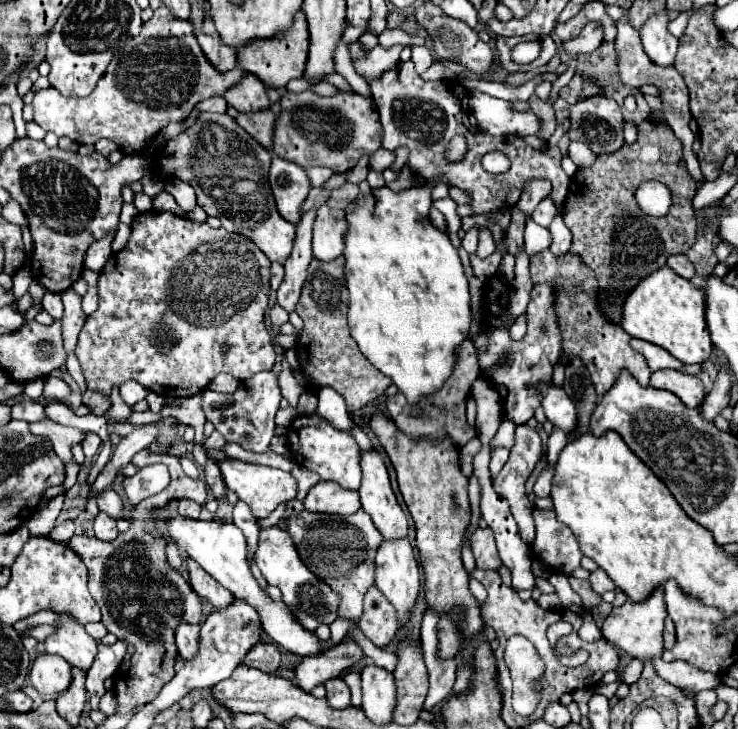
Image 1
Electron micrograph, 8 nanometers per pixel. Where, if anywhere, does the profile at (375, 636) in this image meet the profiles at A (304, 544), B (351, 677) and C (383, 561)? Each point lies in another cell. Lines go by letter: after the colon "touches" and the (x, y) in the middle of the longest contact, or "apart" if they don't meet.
A: touches (363, 601)
B: apart
C: touches (390, 603)

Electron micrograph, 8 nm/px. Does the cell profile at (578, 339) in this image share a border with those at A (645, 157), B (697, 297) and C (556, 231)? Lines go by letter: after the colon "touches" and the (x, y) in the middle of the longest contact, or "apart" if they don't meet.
A: touches (598, 288)
B: touches (625, 331)
C: touches (556, 255)

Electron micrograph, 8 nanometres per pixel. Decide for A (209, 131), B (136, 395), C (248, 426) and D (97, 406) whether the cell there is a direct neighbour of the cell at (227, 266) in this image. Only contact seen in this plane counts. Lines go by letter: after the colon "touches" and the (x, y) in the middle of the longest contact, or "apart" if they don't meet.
A: touches (249, 240)
B: touches (137, 382)
C: touches (256, 374)
D: touches (98, 392)

